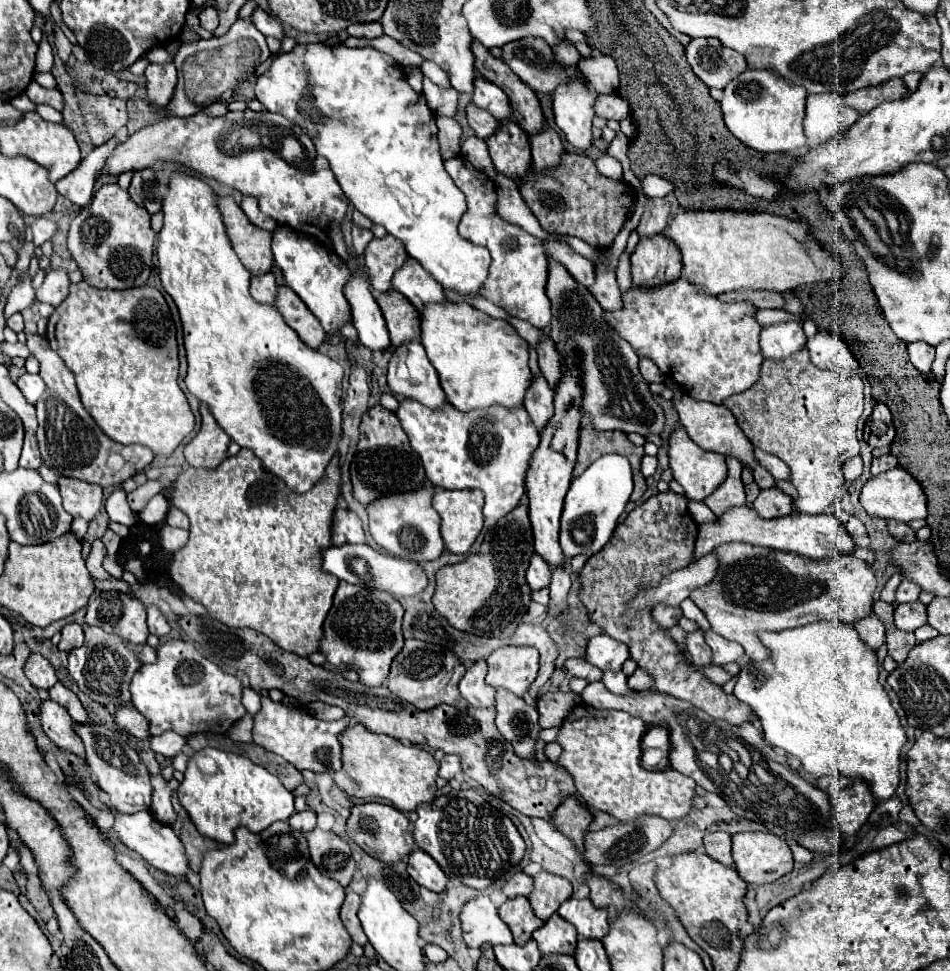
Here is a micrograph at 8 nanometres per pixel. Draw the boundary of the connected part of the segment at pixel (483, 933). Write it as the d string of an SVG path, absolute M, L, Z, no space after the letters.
M474 898L462 908L462 936L470 948L482 948L482 944L512 944L510 928L500 920L496 904L486 898Z

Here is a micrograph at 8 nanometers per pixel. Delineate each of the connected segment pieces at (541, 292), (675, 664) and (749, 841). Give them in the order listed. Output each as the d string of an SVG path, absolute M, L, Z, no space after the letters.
M454 156L444 162L446 172L466 196L468 210L462 214L458 234L472 244L486 246L492 254L490 282L486 282L486 298L506 310L510 316L530 322L532 326L546 330L550 326L550 300L546 296L546 252L544 244L524 232L522 228L502 222L494 214L496 206L496 184L482 176L476 168L470 168L470 162L464 156Z
M668 490L652 496L650 502L638 504L628 518L616 526L612 540L584 564L580 574L580 600L598 626L602 626L612 638L630 646L630 656L638 662L638 666L646 668L656 678L654 686L658 692L686 700L716 720L726 720L740 726L756 720L752 708L736 700L734 694L726 694L718 684L710 682L702 672L692 668L686 653L654 624L650 612L644 612L642 616L622 616L622 604L626 604L626 600L630 600L640 586L652 588L660 578L690 564L696 534L698 526L690 516L688 500L682 494Z
M742 832L742 834L734 834L732 836L732 858L734 858L734 868L738 872L738 876L746 882L746 884L770 884L776 882L778 878L782 878L784 874L788 874L792 870L792 850L790 846L770 834L770 832Z

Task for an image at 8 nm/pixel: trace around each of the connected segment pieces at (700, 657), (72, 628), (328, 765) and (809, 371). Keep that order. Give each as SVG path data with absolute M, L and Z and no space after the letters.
M702 628L686 634L686 652L690 654L690 660L692 660L694 666L710 664L710 648L704 640L704 630Z
M66 624L62 628L62 640L58 644L58 648L62 652L72 652L74 648L80 648L84 642L84 632L82 632L82 626L78 624Z
M262 698L262 708L254 716L254 742L290 764L294 764L300 772L312 770L312 772L338 772L342 768L342 744L340 734L350 726L350 716L344 716L334 722L324 722L314 718L306 710L288 708L280 702L272 702L270 698Z
M804 350L786 360L780 360L778 364L766 360L754 388L726 400L724 406L734 414L746 438L754 446L784 460L790 468L790 484L798 492L798 498L794 500L794 508L798 514L828 514L834 510L834 504L840 498L840 488L844 486L844 474L840 466L844 460L854 458L860 452L856 440L856 424L862 416L862 388L862 380L854 370L818 370L814 368L814 364L810 364L808 352Z

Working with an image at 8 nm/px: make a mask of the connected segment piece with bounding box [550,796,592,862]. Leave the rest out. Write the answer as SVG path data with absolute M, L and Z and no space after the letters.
M566 796L566 800L554 810L554 816L550 818L550 824L560 830L570 842L574 844L578 856L582 862L586 862L584 856L584 838L588 834L588 828L592 824L592 812L580 804L574 796Z

